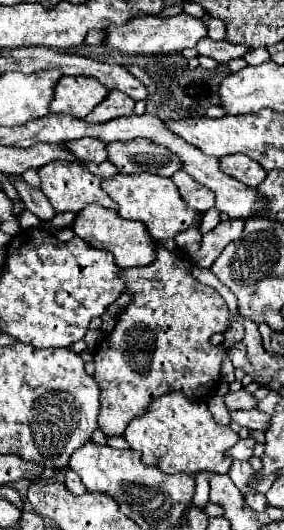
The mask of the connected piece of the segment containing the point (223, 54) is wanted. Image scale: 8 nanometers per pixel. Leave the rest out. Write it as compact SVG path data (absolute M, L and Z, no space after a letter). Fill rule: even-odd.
M209 37L201 39L195 47L199 51L199 55L207 55L207 57L213 57L215 61L219 63L227 63L231 59L239 59L243 57L243 53L249 51L249 47L243 47L243 45L231 45L227 41L213 41Z

